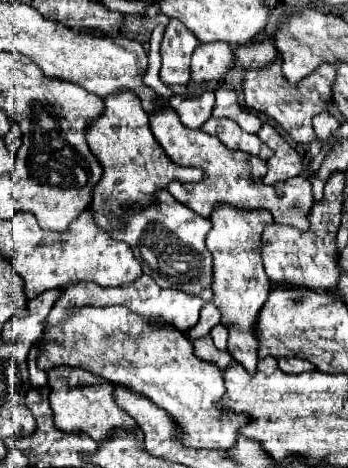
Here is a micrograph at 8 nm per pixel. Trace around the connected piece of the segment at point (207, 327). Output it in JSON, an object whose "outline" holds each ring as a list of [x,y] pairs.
{"outline":[[[204,304],[202,310],[200,310],[200,320],[198,324],[186,332],[186,336],[190,340],[196,340],[196,338],[202,338],[206,334],[210,334],[210,330],[220,322],[220,314],[218,314],[218,308],[214,304]]]}

